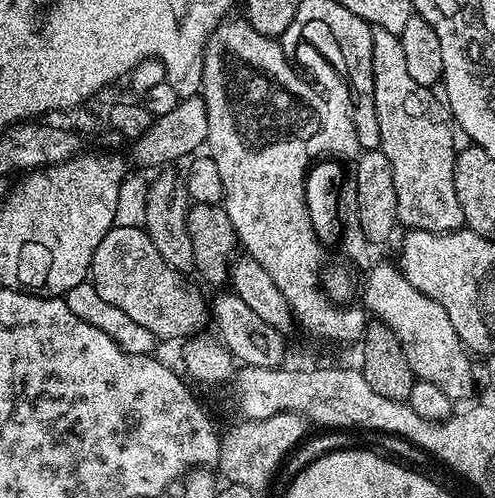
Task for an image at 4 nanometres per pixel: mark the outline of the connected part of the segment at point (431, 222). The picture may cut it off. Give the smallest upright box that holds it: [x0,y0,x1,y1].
[372,27,464,231]

